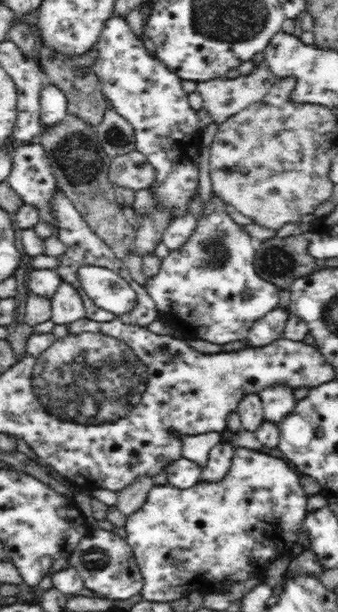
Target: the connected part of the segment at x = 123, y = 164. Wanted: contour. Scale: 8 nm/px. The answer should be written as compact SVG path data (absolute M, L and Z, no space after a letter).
M138 150L111 158L108 178L114 185L134 191L149 189L156 176L155 169Z

